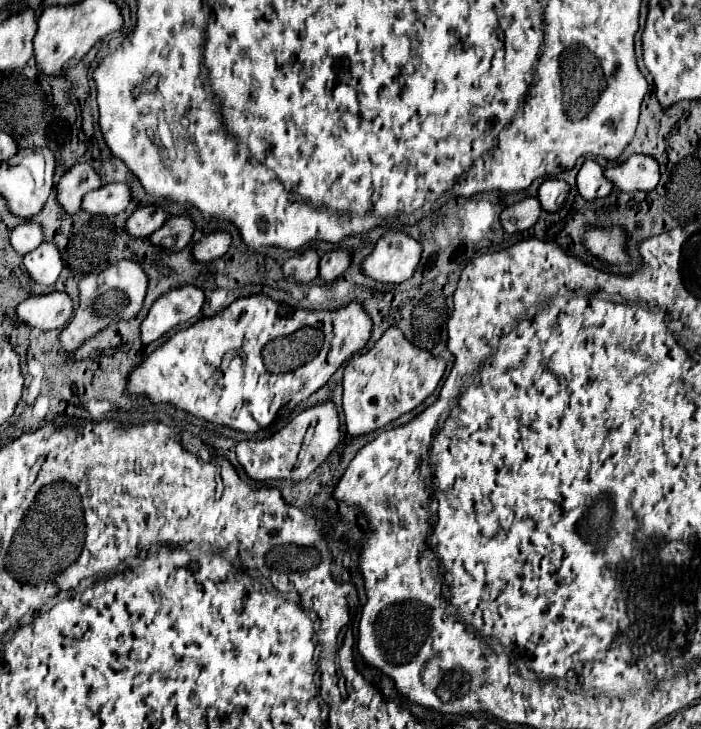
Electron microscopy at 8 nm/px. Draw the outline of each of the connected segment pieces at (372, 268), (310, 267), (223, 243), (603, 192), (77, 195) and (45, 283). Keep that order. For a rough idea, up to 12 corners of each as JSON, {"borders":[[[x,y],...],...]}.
{"borders":[[[389,229],[361,273],[381,285],[413,277],[421,245]],[[315,251],[283,263],[283,277],[311,283],[319,273]],[[229,233],[205,235],[193,245],[197,263],[211,263],[229,249]],[[587,159],[577,175],[585,201],[611,193],[597,161]],[[87,163],[73,165],[59,179],[55,199],[65,215],[79,211],[83,195],[101,179]],[[53,243],[23,257],[29,279],[53,287],[63,261]]]}

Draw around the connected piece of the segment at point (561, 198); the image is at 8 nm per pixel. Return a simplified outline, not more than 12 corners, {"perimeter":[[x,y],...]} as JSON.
{"perimeter":[[547,179],[537,191],[541,209],[559,211],[569,195],[569,185]]}

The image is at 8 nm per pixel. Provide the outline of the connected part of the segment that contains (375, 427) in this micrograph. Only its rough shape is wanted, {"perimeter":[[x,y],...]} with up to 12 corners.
{"perimeter":[[391,327],[343,373],[356,437],[388,428],[437,387],[445,361]]}

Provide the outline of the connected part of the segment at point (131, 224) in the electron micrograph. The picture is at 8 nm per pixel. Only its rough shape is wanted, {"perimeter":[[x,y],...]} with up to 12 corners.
{"perimeter":[[137,207],[127,235],[147,239],[163,225],[161,207]]}

